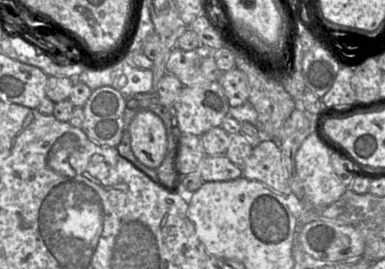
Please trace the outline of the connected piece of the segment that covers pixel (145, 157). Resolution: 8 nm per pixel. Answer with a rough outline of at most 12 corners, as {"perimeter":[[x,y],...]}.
{"perimeter":[[139,110],[128,127],[133,152],[158,168],[168,150],[163,119]]}

